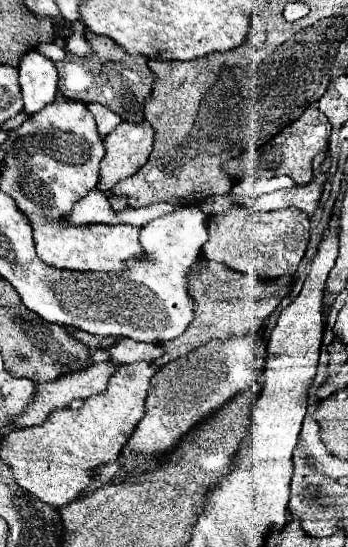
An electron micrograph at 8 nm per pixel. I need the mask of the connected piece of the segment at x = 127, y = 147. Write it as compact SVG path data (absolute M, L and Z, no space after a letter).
M144 119L142 123L122 121L110 135L104 137L106 155L100 163L100 191L110 191L118 181L134 175L152 151L154 129Z

